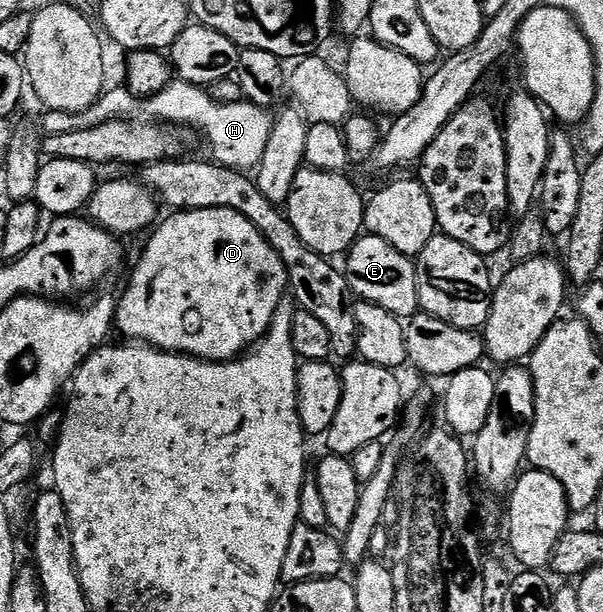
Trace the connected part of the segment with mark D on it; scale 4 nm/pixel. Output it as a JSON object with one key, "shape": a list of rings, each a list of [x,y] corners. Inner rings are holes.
{"shape":[[[196,209],[180,211],[171,216],[171,219],[163,218],[149,232],[150,240],[147,241],[146,248],[143,249],[142,256],[139,257],[138,264],[130,275],[130,284],[127,285],[122,299],[120,295],[116,303],[117,330],[122,330],[127,335],[125,338],[135,343],[159,347],[162,351],[177,351],[180,355],[193,355],[196,359],[206,359],[210,363],[226,363],[229,359],[236,359],[265,335],[281,299],[288,294],[288,276],[284,261],[278,256],[276,249],[268,245],[260,229],[256,229],[256,225],[248,221],[248,217],[232,209]]]}

